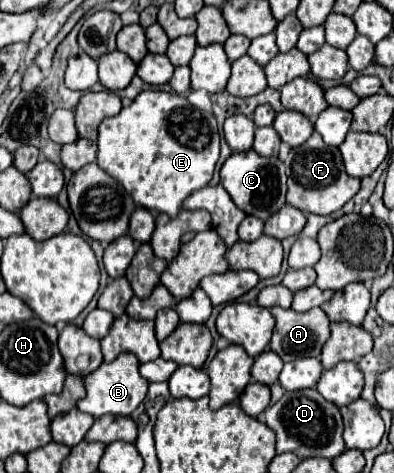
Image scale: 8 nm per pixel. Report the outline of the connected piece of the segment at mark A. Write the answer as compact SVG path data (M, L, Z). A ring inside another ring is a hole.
M273 306L271 314L275 316L277 324L275 324L275 330L273 330L273 336L269 342L269 350L277 352L283 358L283 362L291 362L291 360L297 360L303 356L319 356L321 354L321 346L329 338L329 324L331 324L327 314L321 308L313 308L309 312L299 314L291 308L285 310L285 308Z

